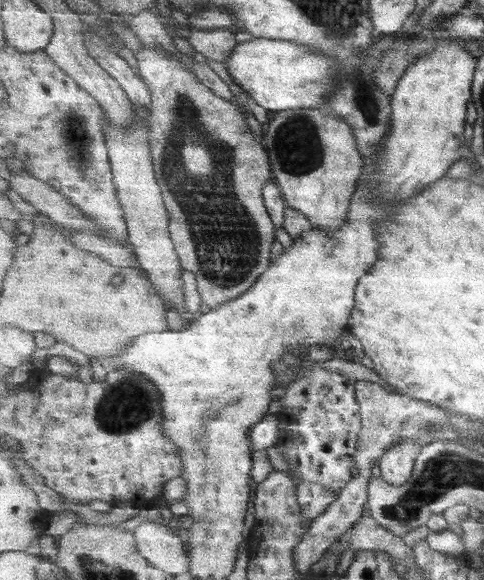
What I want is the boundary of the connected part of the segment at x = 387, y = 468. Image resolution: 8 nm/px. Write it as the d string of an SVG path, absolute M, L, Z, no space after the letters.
M404 442L390 446L388 452L379 461L381 478L392 486L404 486L415 473L416 458L420 456L416 442Z

